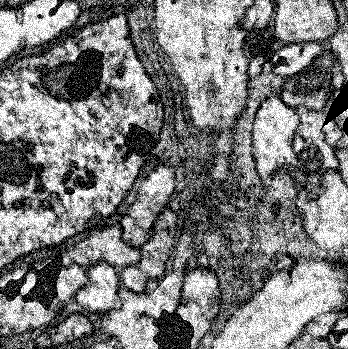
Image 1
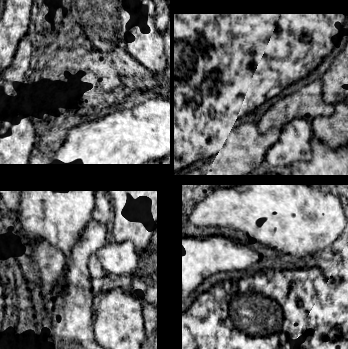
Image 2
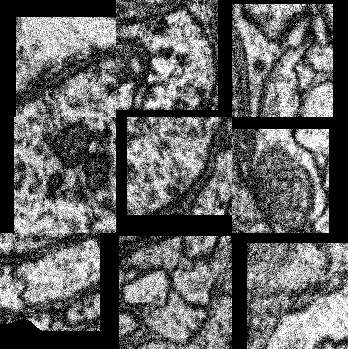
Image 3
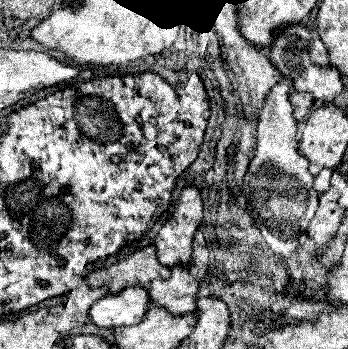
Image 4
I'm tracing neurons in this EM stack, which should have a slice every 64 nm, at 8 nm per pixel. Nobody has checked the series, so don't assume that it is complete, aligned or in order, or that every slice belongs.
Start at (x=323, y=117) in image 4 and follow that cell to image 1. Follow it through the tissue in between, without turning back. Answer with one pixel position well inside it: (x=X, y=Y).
(x=309, y=156)

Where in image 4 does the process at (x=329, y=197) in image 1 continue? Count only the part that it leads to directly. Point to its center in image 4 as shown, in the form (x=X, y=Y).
(x=324, y=226)

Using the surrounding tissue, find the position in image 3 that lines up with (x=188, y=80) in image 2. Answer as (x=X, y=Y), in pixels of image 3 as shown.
(x=80, y=169)

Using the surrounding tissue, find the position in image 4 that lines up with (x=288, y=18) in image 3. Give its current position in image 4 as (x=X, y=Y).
(x=282, y=41)

